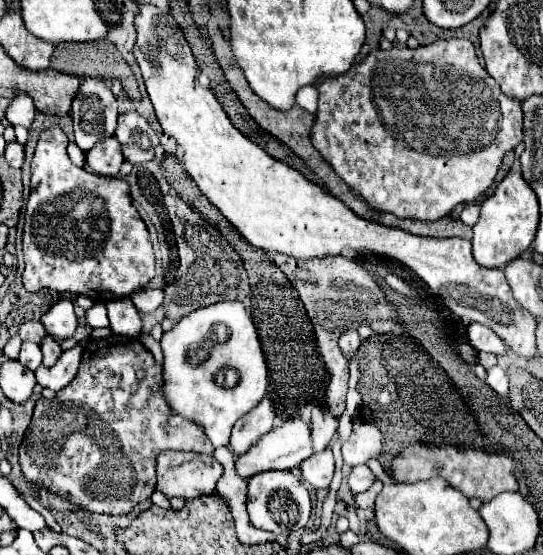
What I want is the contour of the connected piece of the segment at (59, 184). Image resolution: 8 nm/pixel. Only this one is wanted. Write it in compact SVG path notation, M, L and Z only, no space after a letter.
M53 127L41 133L35 147L31 161L31 195L23 227L23 285L31 293L73 293L85 295L95 303L125 299L135 291L145 289L155 277L155 255L149 231L133 205L129 183L123 177L103 177L73 165L65 151L67 143L63 131Z

